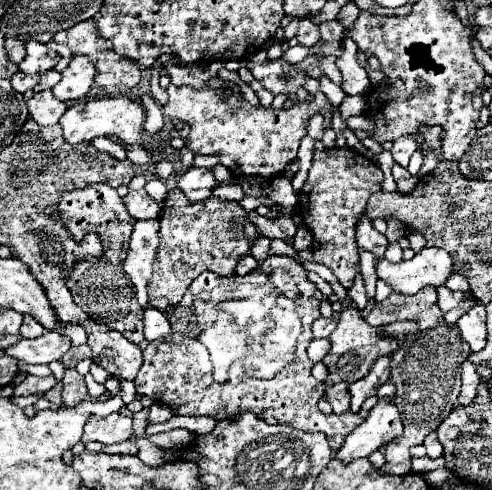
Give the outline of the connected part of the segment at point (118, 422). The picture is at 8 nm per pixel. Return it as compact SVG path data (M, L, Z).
M113 412L105 418L91 416L85 424L83 442L101 442L101 444L117 444L125 442L133 436L131 418L119 416L119 412Z

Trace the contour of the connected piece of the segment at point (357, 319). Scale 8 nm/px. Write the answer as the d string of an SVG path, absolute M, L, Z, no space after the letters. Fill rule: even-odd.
M345 308L339 316L339 324L335 328L335 332L331 334L331 352L323 358L325 366L329 368L329 376L325 380L327 386L331 384L339 384L339 382L347 382L353 384L359 378L365 378L365 374L369 374L369 370L373 368L375 358L379 356L387 356L393 354L399 348L399 342L393 338L383 338L379 332L379 328L373 328L365 322L365 318L361 316L361 312L357 308Z

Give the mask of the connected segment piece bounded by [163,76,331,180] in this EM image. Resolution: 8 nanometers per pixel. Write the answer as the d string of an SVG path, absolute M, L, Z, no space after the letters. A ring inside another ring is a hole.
M221 76L211 78L203 90L197 88L189 88L189 86L169 86L167 94L169 94L169 102L163 106L163 114L169 118L177 118L181 122L187 122L191 126L191 132L185 140L185 146L193 152L193 154L213 154L219 156L219 162L231 170L233 176L237 178L245 178L245 176L259 176L263 180L273 180L275 176L283 174L287 164L293 162L297 158L297 150L301 144L301 138L307 136L307 126L309 120L315 114L321 114L325 118L323 128L329 128L329 120L331 120L331 104L327 100L327 96L323 92L315 92L309 94L307 100L297 100L291 104L291 110L287 108L279 108L275 110L273 106L253 106L245 100L245 106L239 106L237 110L233 110L231 106L227 106L229 94L233 94L233 88L237 86L237 82L227 82Z

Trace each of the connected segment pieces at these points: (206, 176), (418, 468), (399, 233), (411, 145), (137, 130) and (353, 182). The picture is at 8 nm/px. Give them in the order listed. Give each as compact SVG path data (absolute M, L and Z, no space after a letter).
M189 168L179 180L177 180L177 188L183 190L185 198L189 202L203 202L211 196L211 188L217 184L217 180L213 178L211 170L207 168Z
M423 456L423 458L411 458L411 466L413 466L413 472L425 472L425 470L433 470L433 468L439 468L441 464L445 462L443 456L439 456L439 460L435 458L429 458L429 456Z
M389 218L389 222L387 222L387 232L385 232L385 238L389 240L389 242L397 242L397 240L401 240L405 236L405 226L399 222L399 220L395 220L395 218Z
M403 136L403 138L395 140L395 144L393 144L393 148L391 148L391 156L393 156L393 160L395 160L399 166L407 168L409 158L411 158L411 154L413 154L415 150L417 150L415 138L413 138L413 136Z
M117 96L117 98L93 98L93 100L83 100L83 102L75 102L67 108L67 112L61 116L61 128L63 128L63 138L69 144L79 144L79 142L91 142L97 136L117 136L129 144L141 144L153 152L161 150L159 142L151 142L149 138L145 138L145 130L143 130L143 122L145 122L145 108L125 96Z
M331 148L331 150L315 150L309 178L299 192L299 210L301 210L299 214L303 216L305 226L313 232L313 238L315 238L313 246L311 246L313 258L315 258L315 262L331 268L333 274L343 284L343 288L353 286L353 278L359 274L359 246L355 242L355 226L357 226L359 218L365 214L369 196L373 192L381 190L381 182L383 182L383 172L373 160L365 158L363 154L359 154L351 148Z

